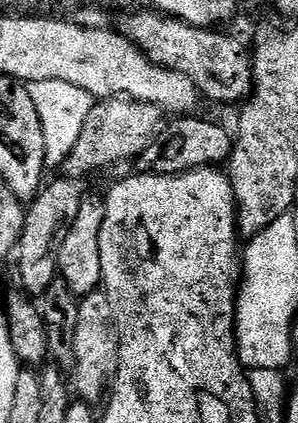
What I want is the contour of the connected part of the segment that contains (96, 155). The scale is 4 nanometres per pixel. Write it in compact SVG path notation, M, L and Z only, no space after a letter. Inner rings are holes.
M129 98L98 100L85 118L75 149L65 160L64 176L83 179L87 177L87 173L97 173L100 169L109 169L112 165L119 164L120 161L132 162L137 159L158 134L159 117L161 111L153 104L143 104L142 101Z

